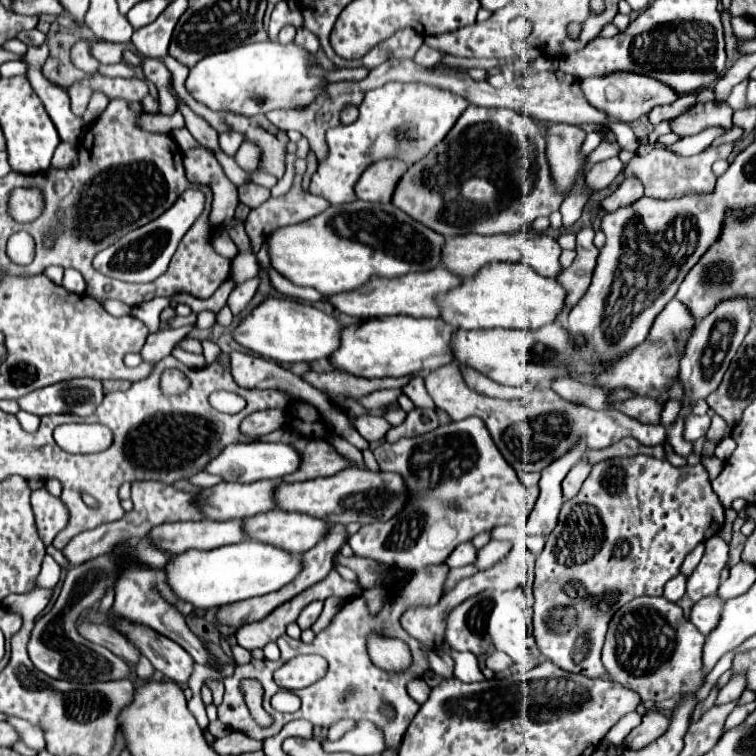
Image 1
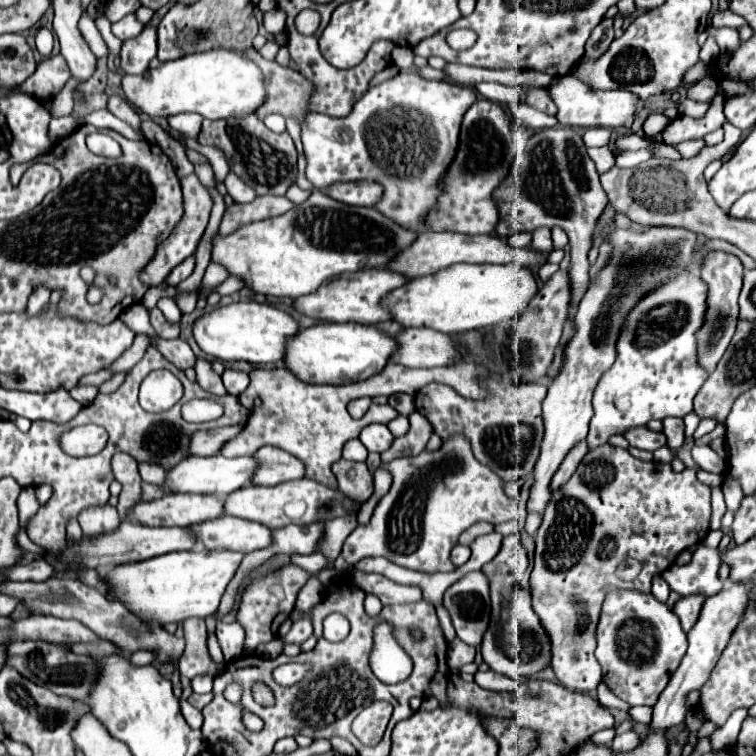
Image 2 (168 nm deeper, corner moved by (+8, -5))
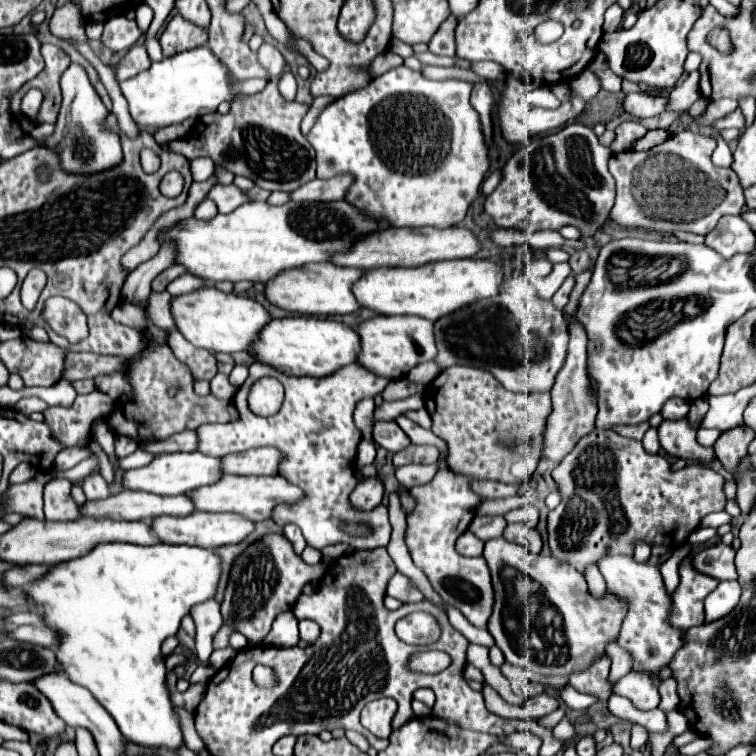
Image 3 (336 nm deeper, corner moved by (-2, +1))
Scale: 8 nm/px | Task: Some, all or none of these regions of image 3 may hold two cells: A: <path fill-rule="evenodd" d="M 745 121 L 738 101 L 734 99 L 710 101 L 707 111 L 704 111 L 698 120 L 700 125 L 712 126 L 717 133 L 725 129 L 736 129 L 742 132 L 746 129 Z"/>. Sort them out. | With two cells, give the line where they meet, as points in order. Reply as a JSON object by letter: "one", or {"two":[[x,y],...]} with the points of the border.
{"A":{"two":[[738,107],[717,118],[712,125]]}}

